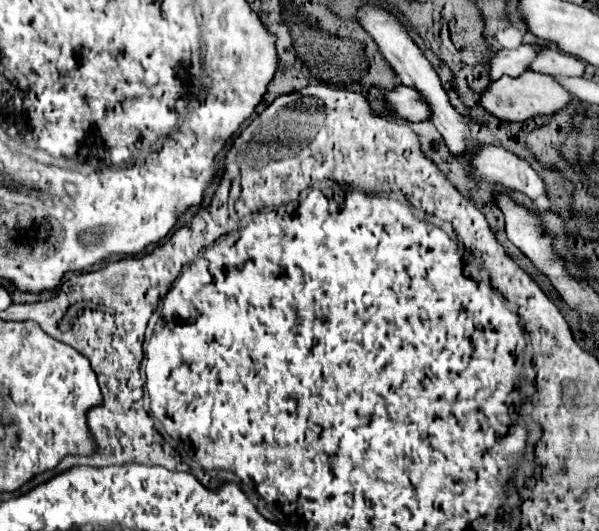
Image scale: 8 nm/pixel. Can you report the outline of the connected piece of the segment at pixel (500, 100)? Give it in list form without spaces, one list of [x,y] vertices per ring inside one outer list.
[[[524,71],[520,77],[502,77],[482,93],[480,105],[492,115],[506,121],[526,121],[536,115],[556,115],[572,101],[572,95],[560,85],[556,77],[542,75],[536,71]]]

